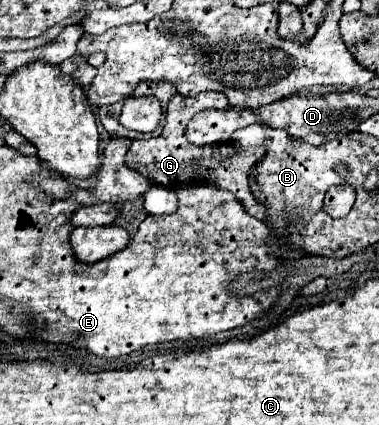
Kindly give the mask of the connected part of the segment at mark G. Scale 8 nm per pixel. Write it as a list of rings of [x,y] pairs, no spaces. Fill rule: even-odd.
[[[202,92],[194,98],[182,98],[176,94],[168,102],[166,110],[166,126],[162,128],[162,134],[158,138],[150,140],[132,140],[132,146],[126,154],[126,164],[132,170],[138,170],[156,186],[168,186],[168,188],[178,188],[178,186],[190,186],[190,184],[212,184],[218,190],[230,190],[238,196],[238,200],[246,206],[248,214],[258,218],[264,224],[270,224],[270,216],[266,214],[266,204],[256,200],[250,188],[250,176],[254,166],[264,158],[264,148],[266,146],[232,146],[232,144],[210,144],[210,146],[194,146],[186,140],[186,124],[192,120],[194,114],[202,110],[228,110],[228,102],[224,94],[220,92]],[[200,170],[210,170],[214,172],[216,180],[204,180]]]

